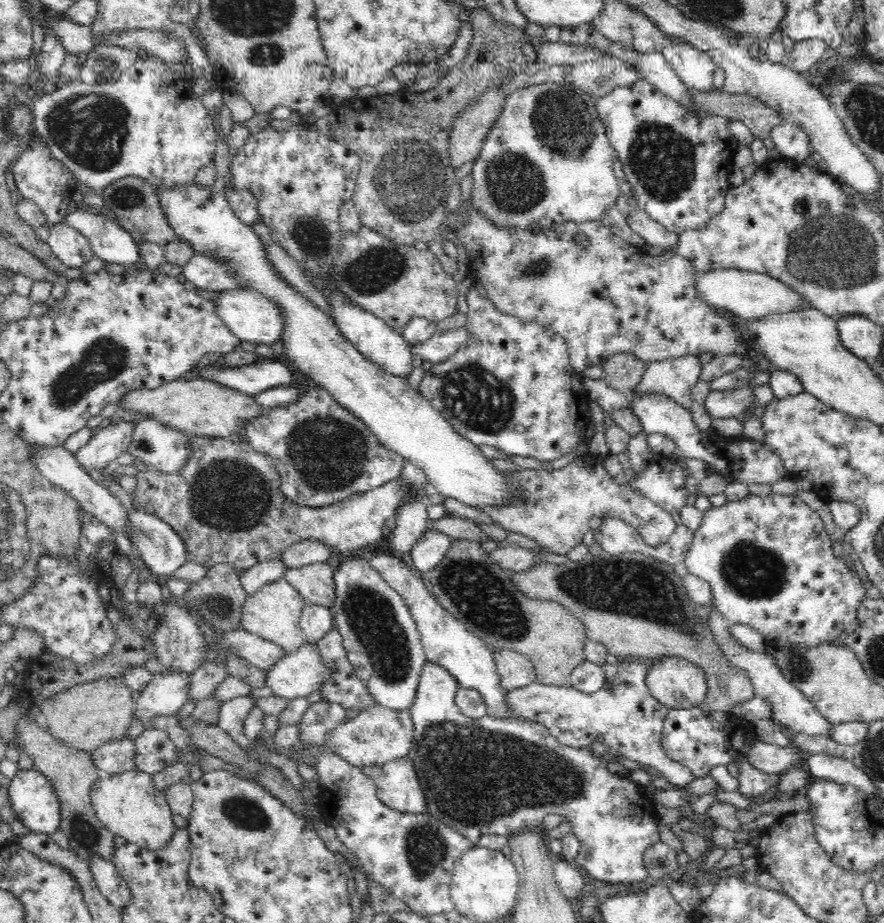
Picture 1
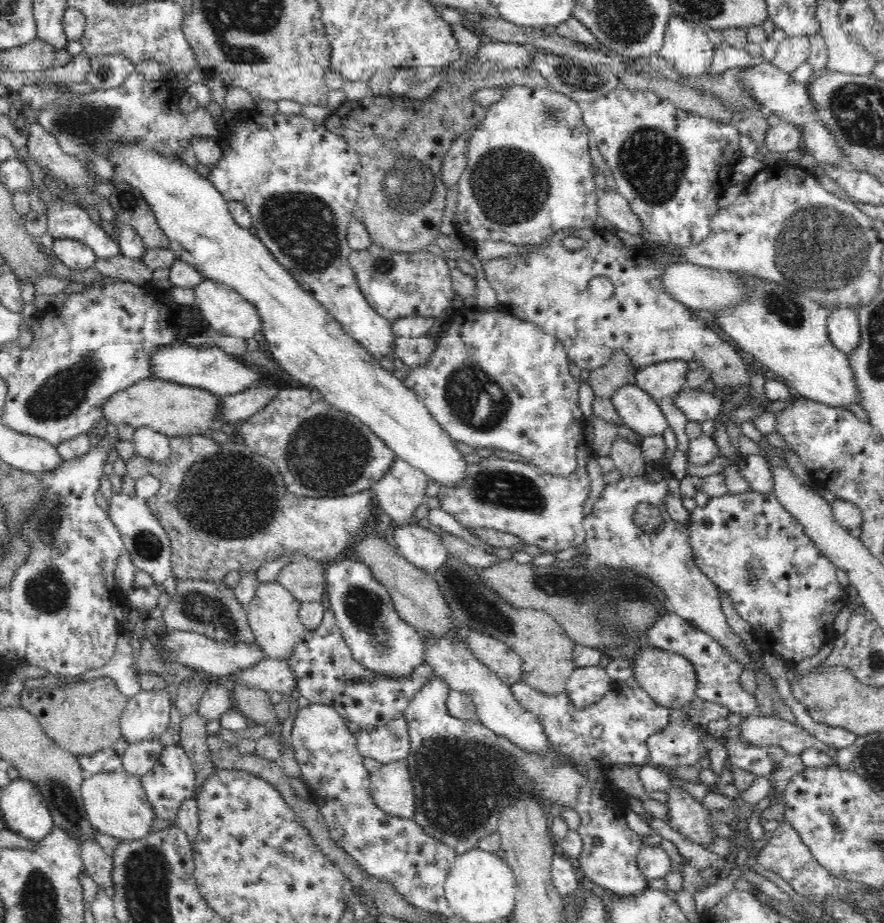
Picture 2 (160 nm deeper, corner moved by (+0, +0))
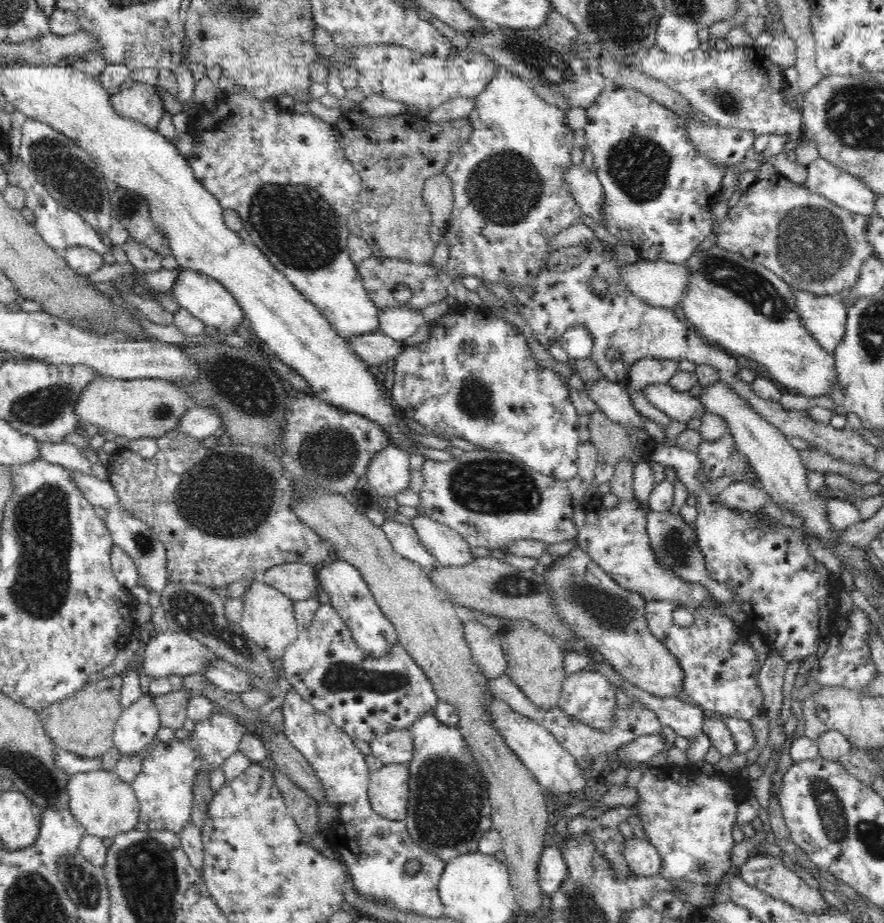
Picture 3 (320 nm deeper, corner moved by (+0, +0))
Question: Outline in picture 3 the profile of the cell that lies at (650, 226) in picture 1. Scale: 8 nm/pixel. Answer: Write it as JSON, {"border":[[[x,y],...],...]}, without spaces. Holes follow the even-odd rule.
{"border":[[[586,150],[584,164],[580,164],[580,166],[572,164],[563,175],[563,181],[569,184],[574,200],[581,208],[582,214],[591,216],[600,224],[600,222],[604,222],[601,208],[605,194],[598,177],[590,170],[592,154],[590,150]]]}

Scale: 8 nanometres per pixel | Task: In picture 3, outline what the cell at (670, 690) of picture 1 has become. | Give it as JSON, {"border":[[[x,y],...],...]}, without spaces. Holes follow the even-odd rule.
{"border":[[[577,545],[568,554],[558,557],[555,562],[541,571],[548,583],[548,589],[552,591],[554,597],[552,603],[554,609],[558,611],[558,617],[566,622],[566,626],[574,631],[578,639],[584,641],[588,647],[598,650],[629,683],[639,686],[646,692],[659,698],[676,697],[682,694],[684,671],[678,659],[650,631],[645,614],[647,602],[638,592],[632,592],[618,585],[614,578],[605,574],[591,556]]]}

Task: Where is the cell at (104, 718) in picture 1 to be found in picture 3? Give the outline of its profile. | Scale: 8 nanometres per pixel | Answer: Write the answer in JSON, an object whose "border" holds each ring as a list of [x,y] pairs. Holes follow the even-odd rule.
{"border":[[[122,674],[105,677],[84,686],[71,698],[60,700],[38,712],[46,734],[52,742],[68,752],[84,758],[98,758],[113,747],[113,730],[122,714]]]}

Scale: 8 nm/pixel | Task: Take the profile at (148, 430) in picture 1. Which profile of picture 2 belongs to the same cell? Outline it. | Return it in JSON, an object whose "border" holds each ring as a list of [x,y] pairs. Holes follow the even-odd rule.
{"border":[[[138,426],[131,441],[134,443],[136,456],[157,463],[163,463],[170,456],[169,437],[149,426]]]}

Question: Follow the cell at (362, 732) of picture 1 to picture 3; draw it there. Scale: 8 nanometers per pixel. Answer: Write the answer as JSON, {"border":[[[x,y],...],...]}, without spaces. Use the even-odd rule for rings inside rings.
{"border":[[[390,730],[369,744],[371,753],[384,765],[406,765],[413,759],[414,745],[410,730]]]}

